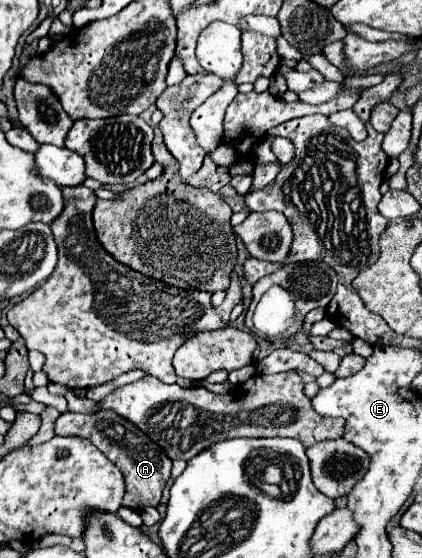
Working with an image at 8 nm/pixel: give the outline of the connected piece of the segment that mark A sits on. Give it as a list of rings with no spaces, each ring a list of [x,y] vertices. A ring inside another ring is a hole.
[[[101,410],[97,414],[61,414],[55,420],[55,434],[59,436],[79,436],[91,440],[91,444],[101,450],[125,476],[125,496],[123,506],[131,510],[141,510],[145,506],[159,506],[163,488],[171,478],[171,460],[167,454],[135,424],[111,410]]]

